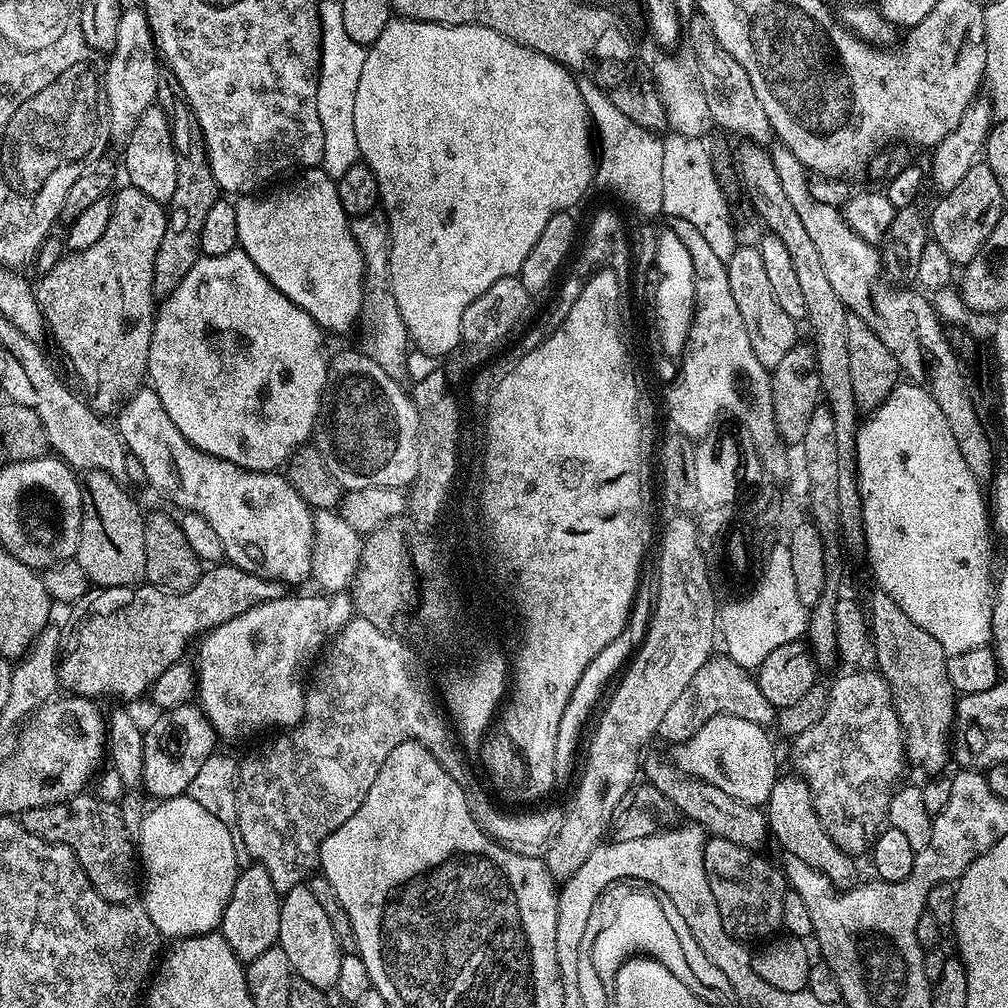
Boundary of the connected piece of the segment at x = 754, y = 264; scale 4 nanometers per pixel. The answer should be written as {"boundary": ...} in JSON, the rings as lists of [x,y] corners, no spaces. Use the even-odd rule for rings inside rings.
{"boundary":[[[737,246],[726,263],[730,274],[730,290],[734,294],[734,302],[738,302],[742,322],[746,322],[746,334],[750,334],[750,346],[754,346],[754,354],[758,354],[758,362],[762,362],[769,370],[773,370],[787,352],[798,343],[797,321],[792,320],[790,314],[782,310],[782,306],[778,306],[762,263],[759,247]]]}

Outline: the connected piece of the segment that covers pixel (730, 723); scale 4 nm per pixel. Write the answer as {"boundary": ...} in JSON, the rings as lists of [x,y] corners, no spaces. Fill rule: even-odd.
{"boundary":[[[716,715],[672,752],[676,764],[694,778],[714,784],[734,798],[755,807],[767,805],[780,776],[776,752],[763,725],[734,715]]]}

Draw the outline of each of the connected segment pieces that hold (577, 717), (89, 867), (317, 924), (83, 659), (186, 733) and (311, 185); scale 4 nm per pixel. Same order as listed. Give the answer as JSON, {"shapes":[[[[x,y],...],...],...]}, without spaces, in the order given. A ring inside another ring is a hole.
{"shapes":[[[[641,584],[636,588],[635,601],[632,604],[631,614],[628,616],[626,627],[623,628],[622,634],[618,638],[614,638],[606,649],[594,658],[586,671],[582,674],[578,684],[574,688],[574,692],[570,696],[570,701],[563,710],[561,725],[558,728],[557,745],[554,752],[554,774],[555,785],[561,787],[566,785],[574,778],[578,760],[576,764],[576,748],[580,740],[580,734],[584,724],[588,720],[596,702],[599,700],[602,690],[605,688],[608,680],[613,678],[623,669],[623,666],[629,661],[629,658],[635,653],[641,641],[644,640],[645,634],[648,632],[648,624],[652,618],[652,612],[657,602],[658,586],[654,584]],[[576,766],[576,769],[574,770]],[[573,774],[573,776],[572,776]]],[[[81,794],[72,796],[69,800],[63,800],[50,806],[38,806],[19,813],[18,819],[23,828],[30,834],[34,834],[43,840],[49,840],[55,844],[70,846],[70,850],[78,858],[83,866],[84,873],[90,878],[94,890],[102,894],[111,904],[126,904],[135,901],[138,896],[138,868],[136,872],[137,849],[131,835],[127,836],[124,830],[124,816],[108,800],[99,800],[96,796]]],[[[307,883],[294,886],[280,897],[280,917],[278,918],[278,946],[286,950],[290,958],[293,973],[306,982],[325,990],[335,989],[338,982],[338,970],[342,967],[342,958],[346,955],[344,948],[334,934],[326,912],[311,892]]],[[[227,562],[205,567],[198,582],[185,592],[169,592],[155,586],[93,587],[67,609],[68,621],[60,632],[60,661],[56,664],[60,688],[65,693],[89,698],[121,696],[124,700],[132,700],[143,692],[145,695],[158,674],[183,657],[180,655],[192,639],[193,643],[208,629],[217,628],[222,622],[230,622],[230,618],[246,614],[246,610],[282,598],[289,592],[289,585],[283,580],[267,580]]],[[[189,702],[169,708],[159,713],[160,717],[144,732],[144,757],[142,758],[142,774],[144,775],[143,791],[148,791],[157,801],[175,800],[187,793],[190,782],[198,775],[202,762],[214,755],[215,744],[218,744],[216,731],[210,726],[195,703]]],[[[323,167],[301,171],[293,184],[277,192],[245,194],[235,201],[238,214],[239,251],[246,253],[250,262],[262,270],[262,274],[294,306],[306,310],[310,318],[322,330],[348,332],[361,319],[364,307],[364,259],[358,242],[352,236],[350,217],[343,209],[337,181],[331,180]]]]}

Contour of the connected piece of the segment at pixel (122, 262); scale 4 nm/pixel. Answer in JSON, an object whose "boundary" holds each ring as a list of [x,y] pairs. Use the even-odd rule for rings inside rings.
{"boundary":[[[124,186],[112,200],[110,222],[102,238],[81,252],[69,251],[40,281],[35,281],[36,300],[47,331],[52,331],[84,387],[88,407],[97,414],[115,413],[141,387],[148,371],[154,258],[158,242],[166,234],[167,221],[161,201]]]}

